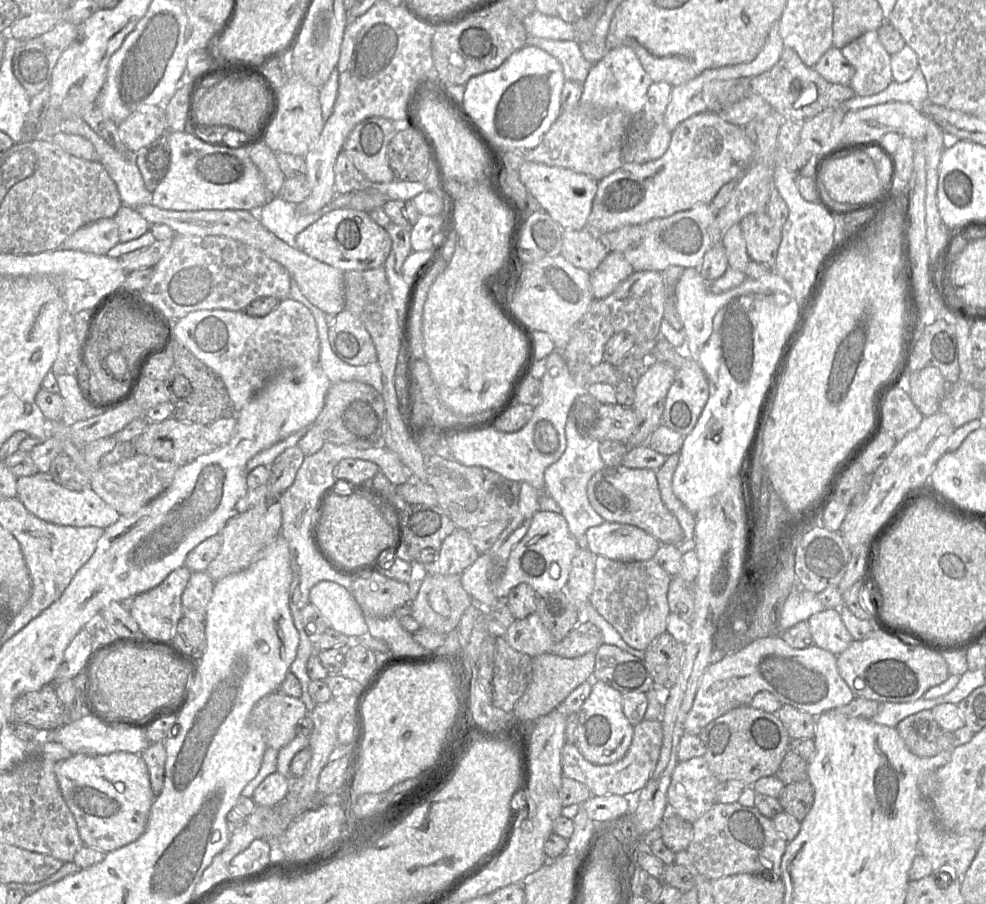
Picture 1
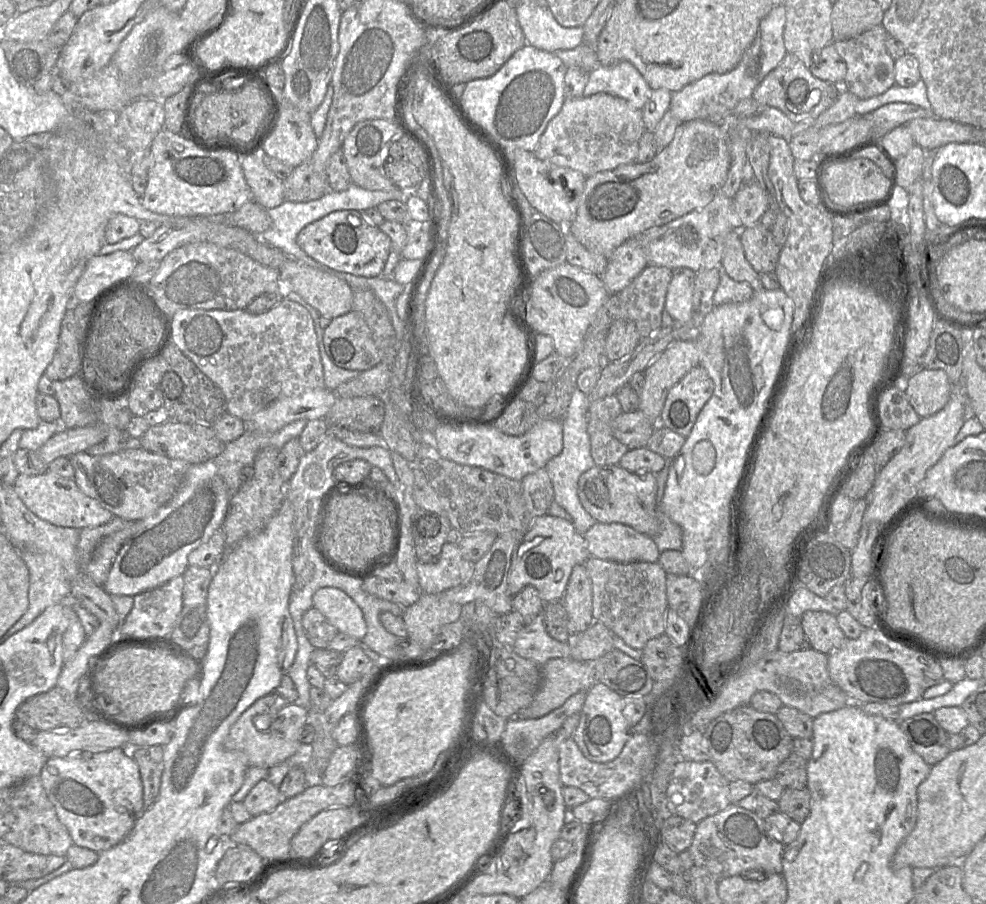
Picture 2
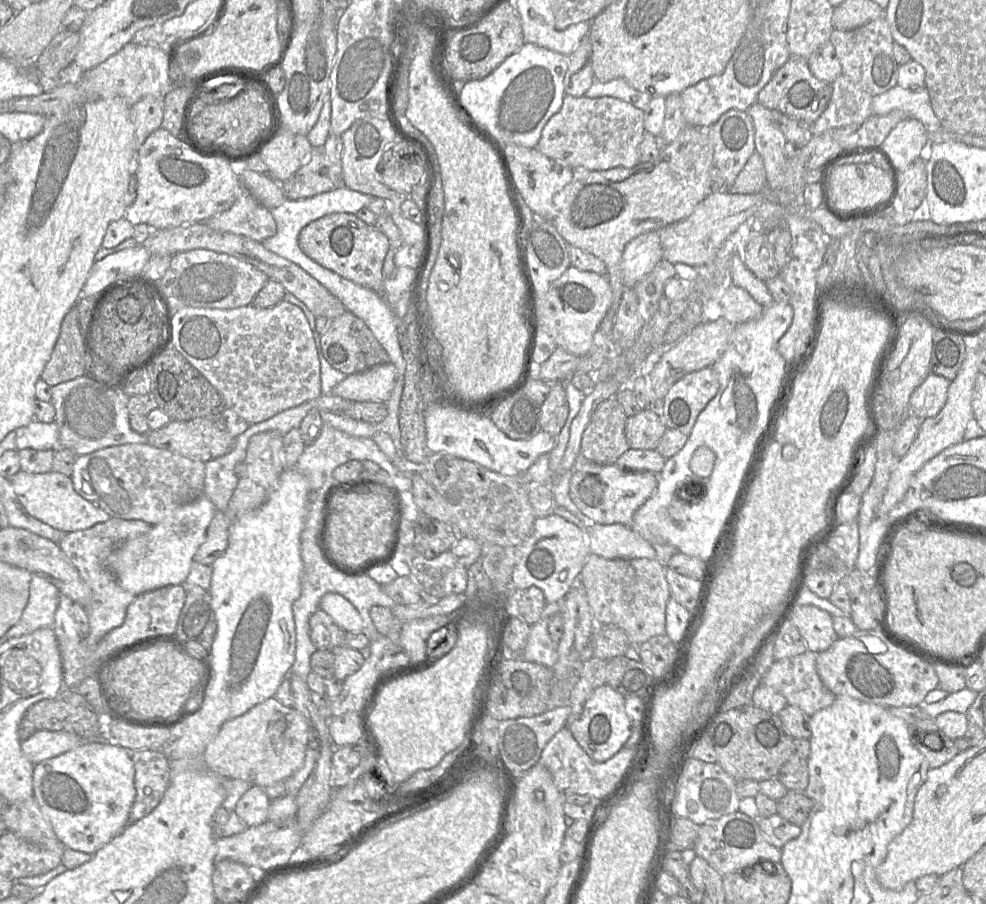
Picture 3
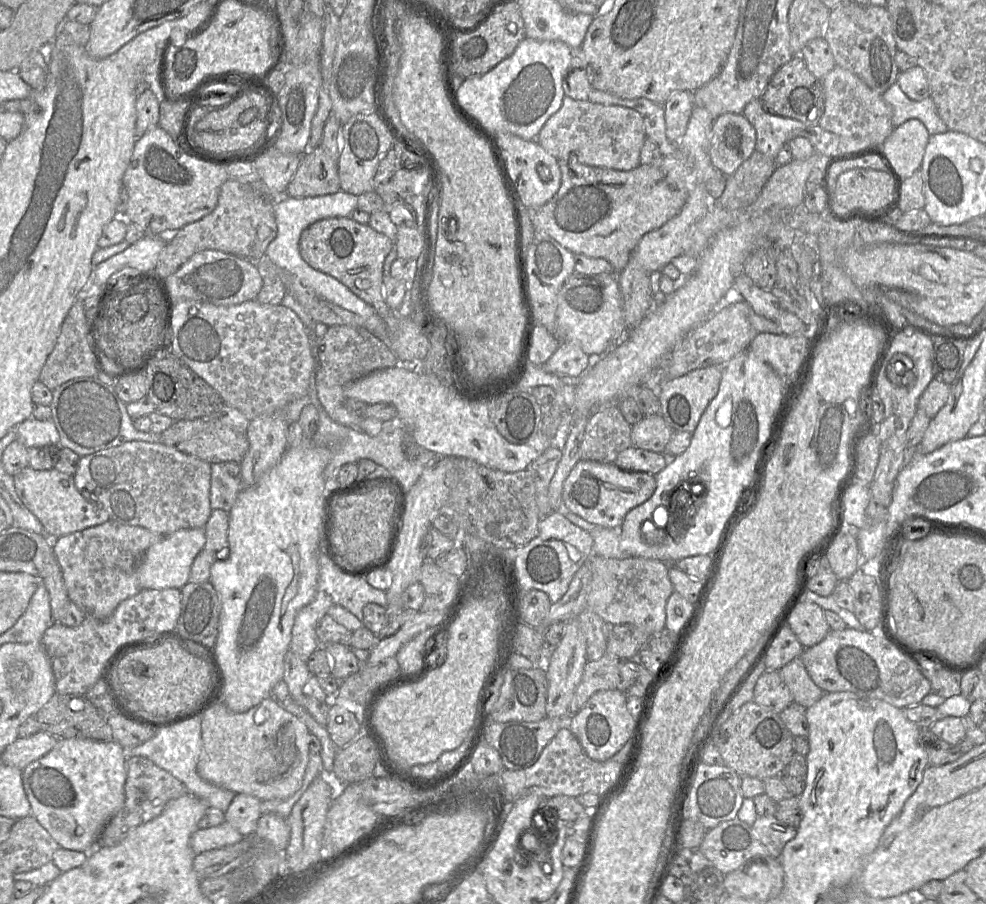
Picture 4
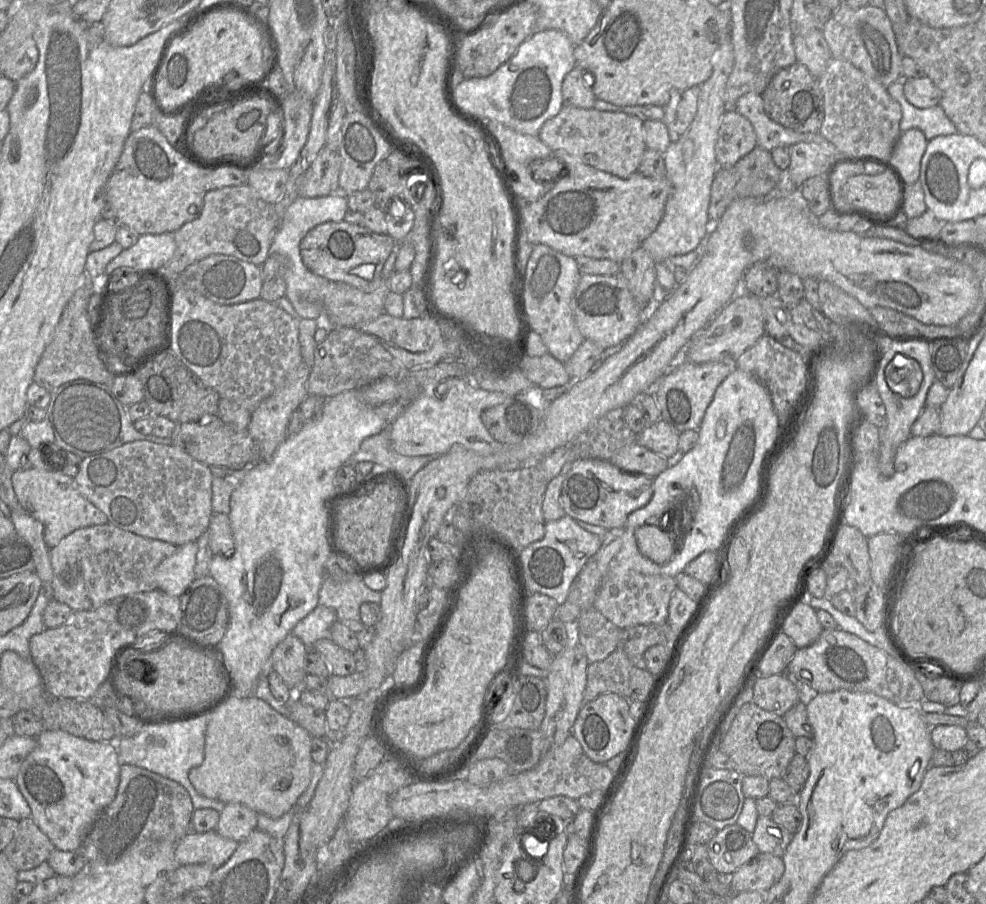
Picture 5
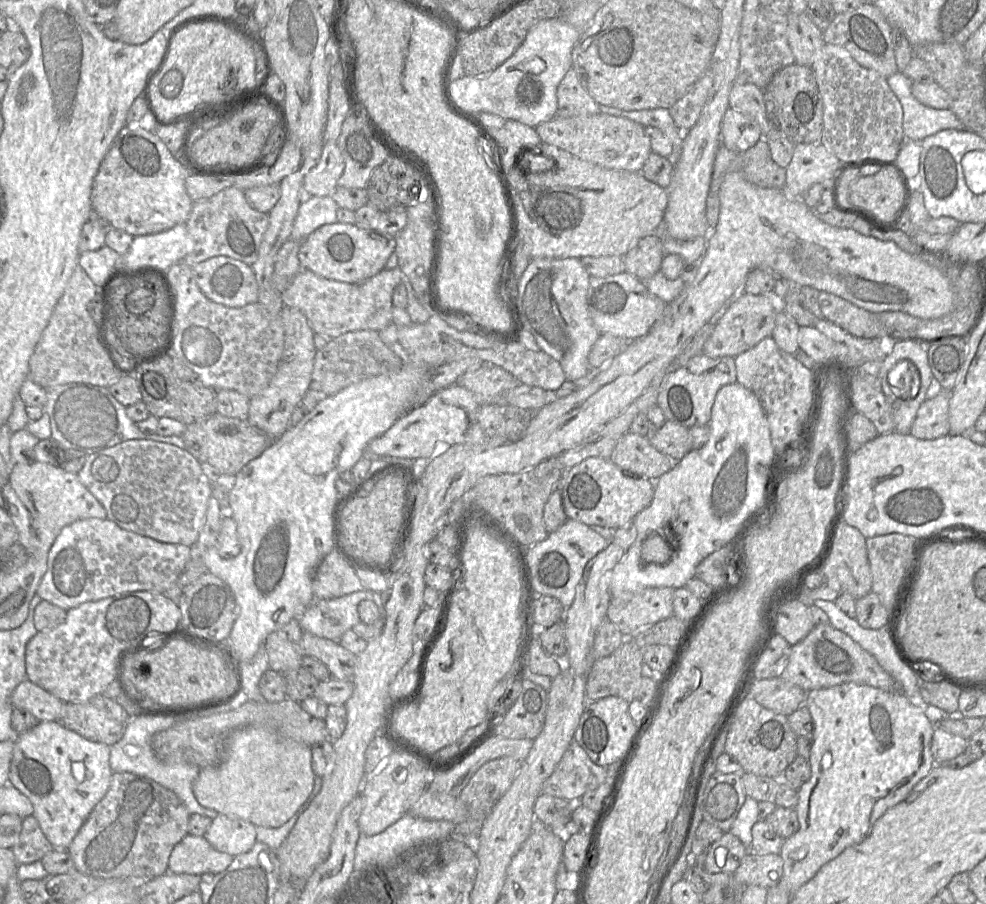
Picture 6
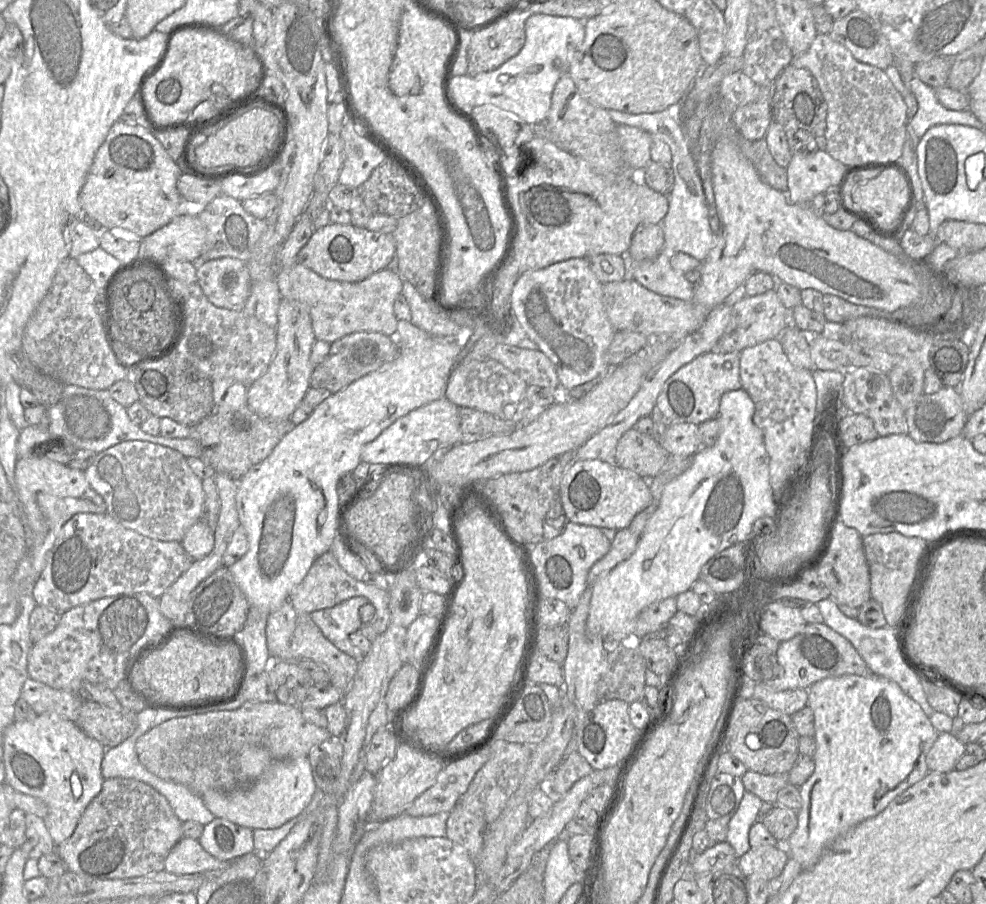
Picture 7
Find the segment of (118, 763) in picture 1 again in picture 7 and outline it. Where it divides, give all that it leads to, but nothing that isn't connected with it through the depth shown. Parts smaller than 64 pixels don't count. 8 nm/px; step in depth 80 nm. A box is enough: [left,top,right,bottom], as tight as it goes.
[3,713,106,845]

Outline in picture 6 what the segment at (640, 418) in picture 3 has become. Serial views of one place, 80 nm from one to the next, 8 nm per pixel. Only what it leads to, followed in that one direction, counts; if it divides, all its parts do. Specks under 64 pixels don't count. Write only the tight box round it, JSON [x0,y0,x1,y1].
[648,420,692,461]

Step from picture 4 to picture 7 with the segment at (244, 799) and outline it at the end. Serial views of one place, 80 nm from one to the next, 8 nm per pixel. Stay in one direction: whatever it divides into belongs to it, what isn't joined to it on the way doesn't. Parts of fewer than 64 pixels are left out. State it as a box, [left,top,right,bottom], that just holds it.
[198,817,255,862]

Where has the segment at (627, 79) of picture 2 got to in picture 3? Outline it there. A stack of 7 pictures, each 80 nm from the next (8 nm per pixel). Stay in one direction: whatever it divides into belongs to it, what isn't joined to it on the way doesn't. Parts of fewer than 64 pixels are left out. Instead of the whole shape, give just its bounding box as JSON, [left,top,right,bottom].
[585,76,653,111]

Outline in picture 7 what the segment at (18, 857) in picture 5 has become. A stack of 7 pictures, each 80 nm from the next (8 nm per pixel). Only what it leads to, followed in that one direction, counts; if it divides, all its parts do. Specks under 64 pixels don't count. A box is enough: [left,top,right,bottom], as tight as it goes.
[20,813,56,859]

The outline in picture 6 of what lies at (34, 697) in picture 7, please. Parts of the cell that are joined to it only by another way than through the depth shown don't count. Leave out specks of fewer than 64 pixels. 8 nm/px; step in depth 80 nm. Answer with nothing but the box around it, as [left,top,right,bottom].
[10,679,64,722]

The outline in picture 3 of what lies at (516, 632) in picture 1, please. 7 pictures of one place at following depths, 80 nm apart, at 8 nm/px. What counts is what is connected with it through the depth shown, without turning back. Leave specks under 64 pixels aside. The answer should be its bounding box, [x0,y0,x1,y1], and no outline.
[522,598,564,669]

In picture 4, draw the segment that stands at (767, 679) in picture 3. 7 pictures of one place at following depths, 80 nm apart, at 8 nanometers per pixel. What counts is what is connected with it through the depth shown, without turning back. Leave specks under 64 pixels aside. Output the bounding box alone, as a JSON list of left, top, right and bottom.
[778,658,831,708]

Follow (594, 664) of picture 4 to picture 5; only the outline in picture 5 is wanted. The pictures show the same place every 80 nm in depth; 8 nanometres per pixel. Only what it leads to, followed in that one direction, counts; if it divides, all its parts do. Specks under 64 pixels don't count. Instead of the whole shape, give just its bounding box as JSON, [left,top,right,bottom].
[583,649,634,705]

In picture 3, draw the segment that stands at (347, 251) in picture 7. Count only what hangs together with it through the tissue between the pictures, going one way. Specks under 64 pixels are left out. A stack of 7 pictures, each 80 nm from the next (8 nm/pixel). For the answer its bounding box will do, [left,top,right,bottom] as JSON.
[298,213,390,299]

